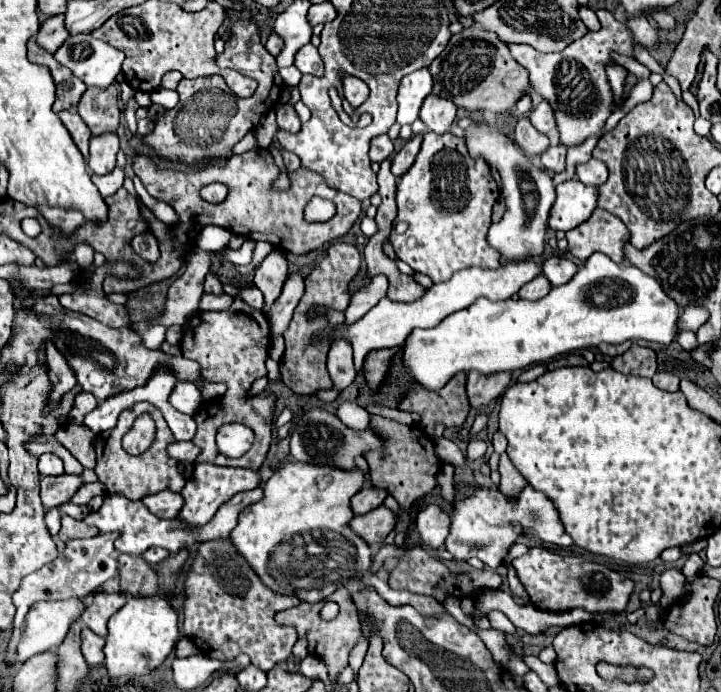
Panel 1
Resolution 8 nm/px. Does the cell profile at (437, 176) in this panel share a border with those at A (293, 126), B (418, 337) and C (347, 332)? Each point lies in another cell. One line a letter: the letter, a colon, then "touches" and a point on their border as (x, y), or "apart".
A: apart
B: apart
C: touches (467, 268)

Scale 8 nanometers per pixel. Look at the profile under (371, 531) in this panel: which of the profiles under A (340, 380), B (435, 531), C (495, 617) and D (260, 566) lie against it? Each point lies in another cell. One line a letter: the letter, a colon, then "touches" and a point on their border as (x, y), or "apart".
A: apart
B: apart
C: apart
D: touches (358, 535)

